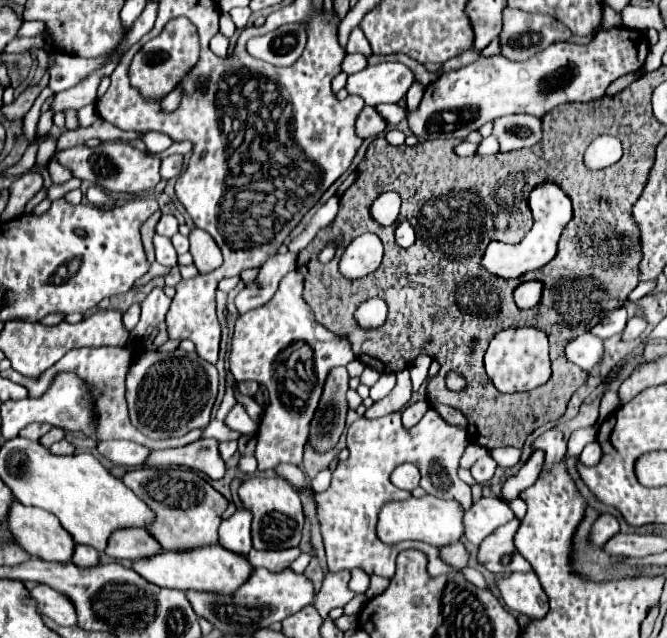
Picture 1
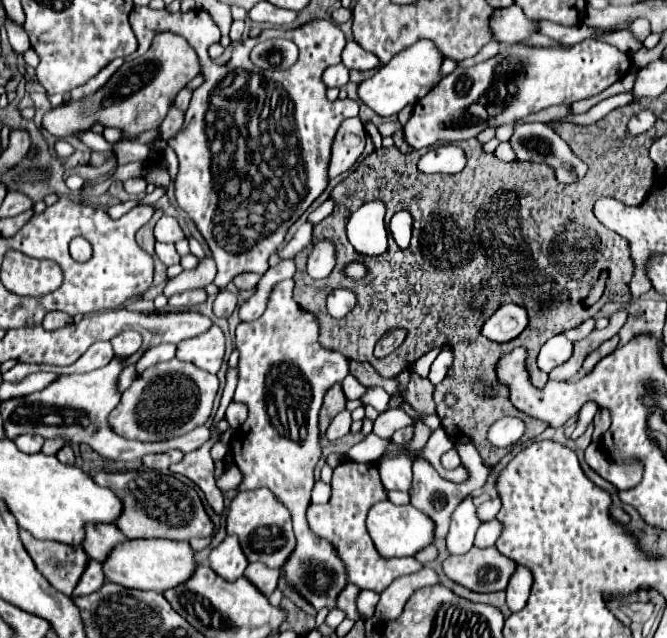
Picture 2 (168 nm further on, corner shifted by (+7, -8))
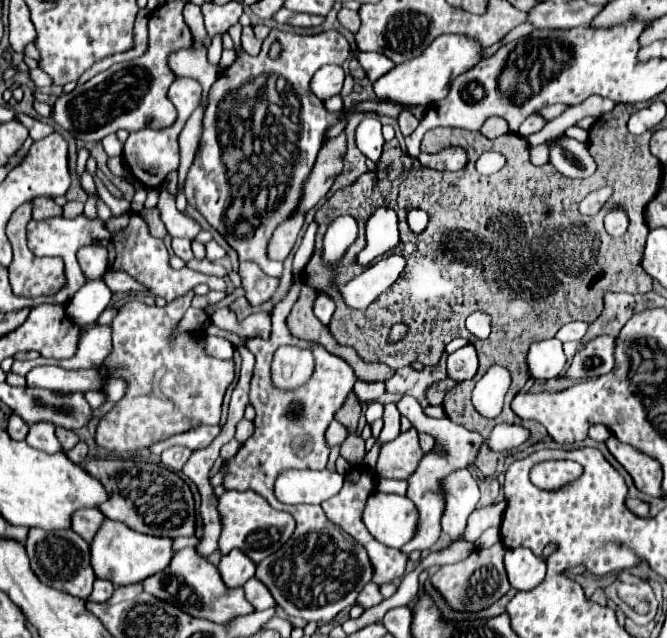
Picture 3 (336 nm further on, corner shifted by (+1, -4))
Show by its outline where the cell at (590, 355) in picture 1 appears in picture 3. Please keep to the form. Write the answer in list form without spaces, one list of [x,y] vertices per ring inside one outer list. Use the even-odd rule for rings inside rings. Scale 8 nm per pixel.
[[[546,339],[546,341],[530,345],[526,363],[528,363],[530,377],[536,381],[558,377],[566,363],[562,343],[558,343],[558,339]]]

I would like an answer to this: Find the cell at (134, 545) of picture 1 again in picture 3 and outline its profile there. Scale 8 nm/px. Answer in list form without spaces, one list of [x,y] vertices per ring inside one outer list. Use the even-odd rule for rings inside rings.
[[[94,507],[92,509],[78,509],[72,515],[70,529],[74,533],[78,533],[84,541],[90,543],[90,539],[94,537],[94,533],[98,531],[98,527],[102,525],[102,519],[104,519],[104,515],[98,509],[94,509]]]

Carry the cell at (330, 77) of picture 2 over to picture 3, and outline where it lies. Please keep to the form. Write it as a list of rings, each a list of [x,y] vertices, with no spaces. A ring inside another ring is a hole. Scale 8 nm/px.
[[[324,65],[310,79],[310,91],[318,99],[326,101],[342,91],[342,83],[344,83],[344,69],[338,65]]]

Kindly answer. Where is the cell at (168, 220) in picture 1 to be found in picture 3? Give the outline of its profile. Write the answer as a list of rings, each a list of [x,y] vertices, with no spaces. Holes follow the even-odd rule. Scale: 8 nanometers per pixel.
[[[160,189],[158,211],[160,211],[162,223],[166,225],[166,229],[168,229],[168,233],[172,237],[186,237],[186,239],[192,241],[200,233],[200,225],[194,219],[182,215],[176,209],[176,201],[174,201],[174,197],[166,189]]]

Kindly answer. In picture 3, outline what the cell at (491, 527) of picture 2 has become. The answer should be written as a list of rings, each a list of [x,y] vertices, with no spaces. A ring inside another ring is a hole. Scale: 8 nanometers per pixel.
[[[490,527],[490,529],[486,529],[486,531],[480,535],[476,547],[490,547],[492,543],[498,543],[498,541],[500,541],[500,529],[498,529],[498,527]]]

